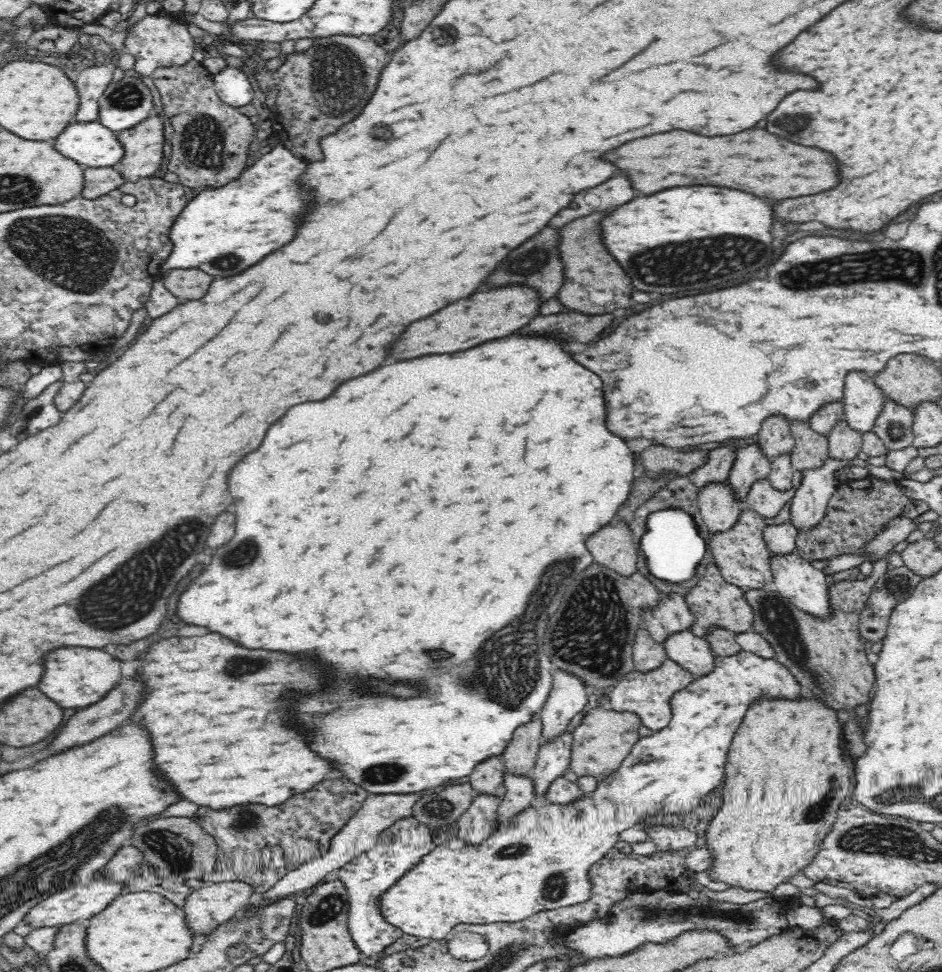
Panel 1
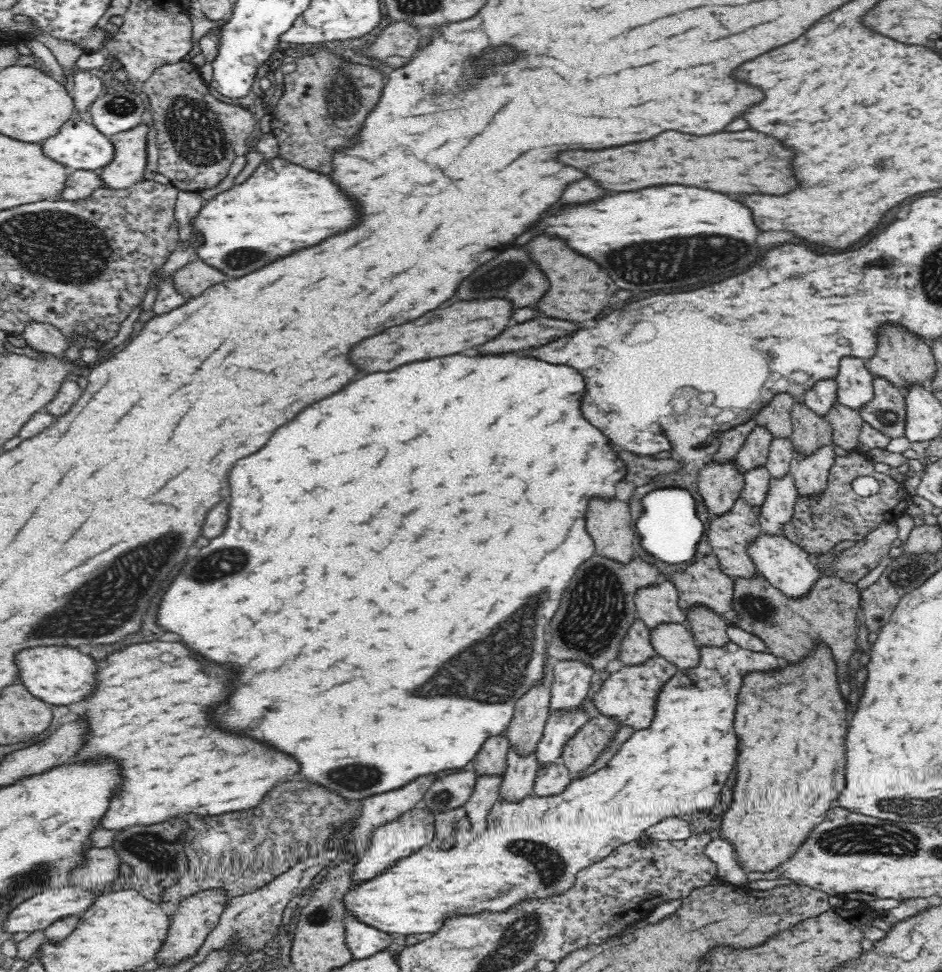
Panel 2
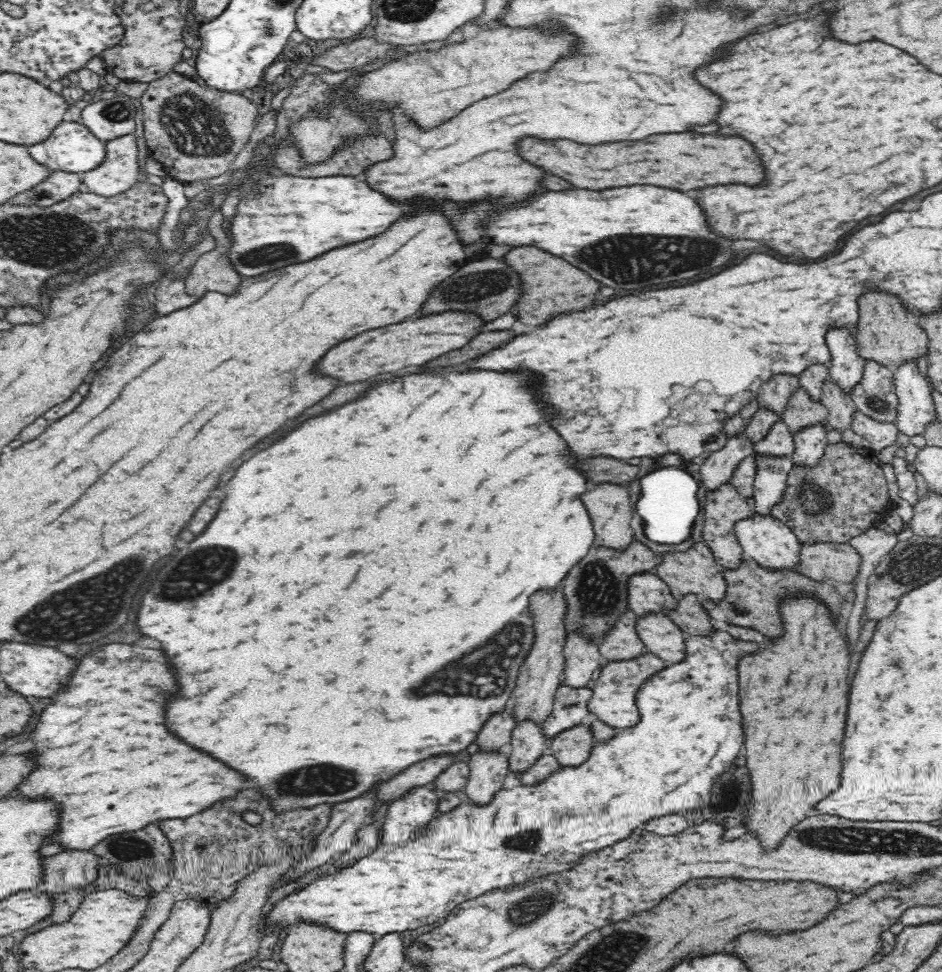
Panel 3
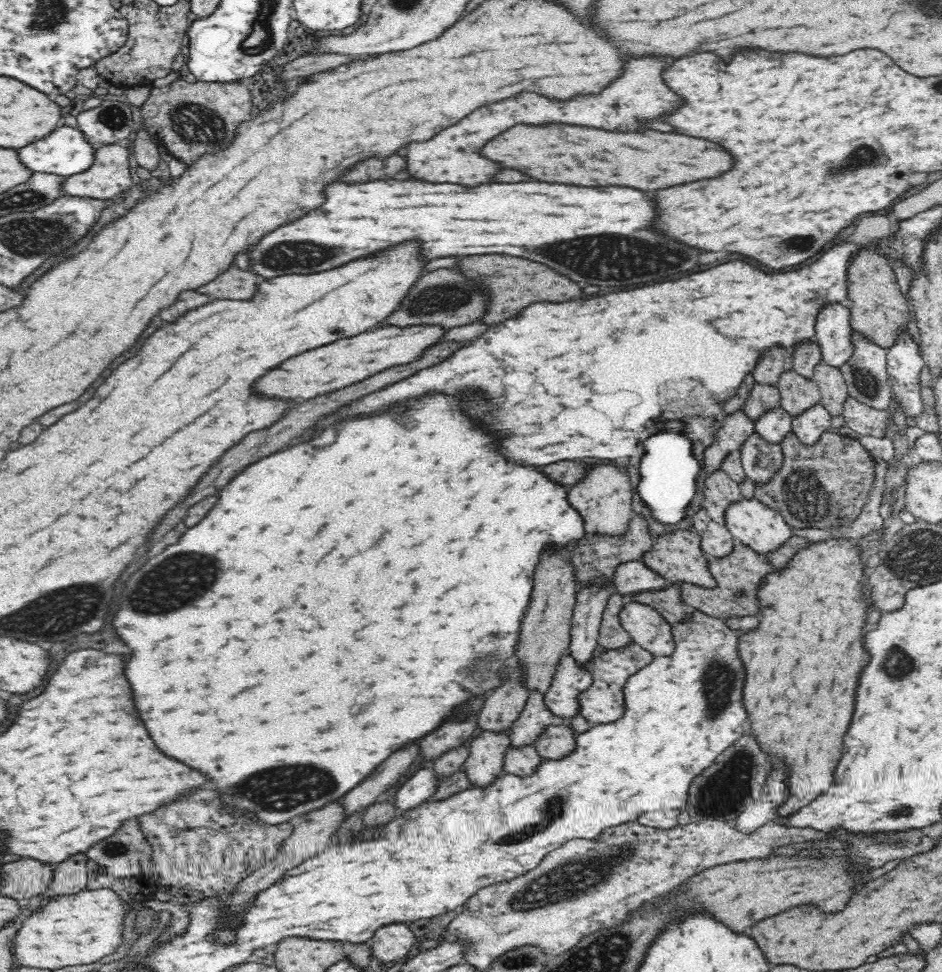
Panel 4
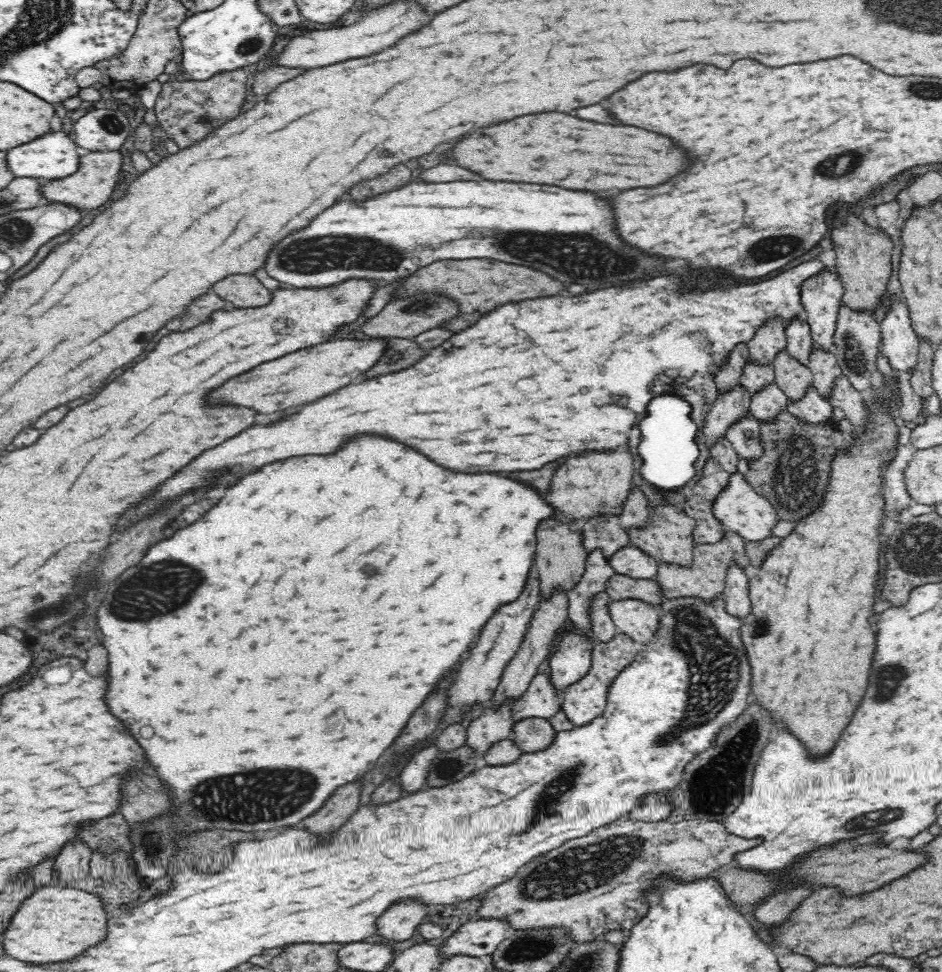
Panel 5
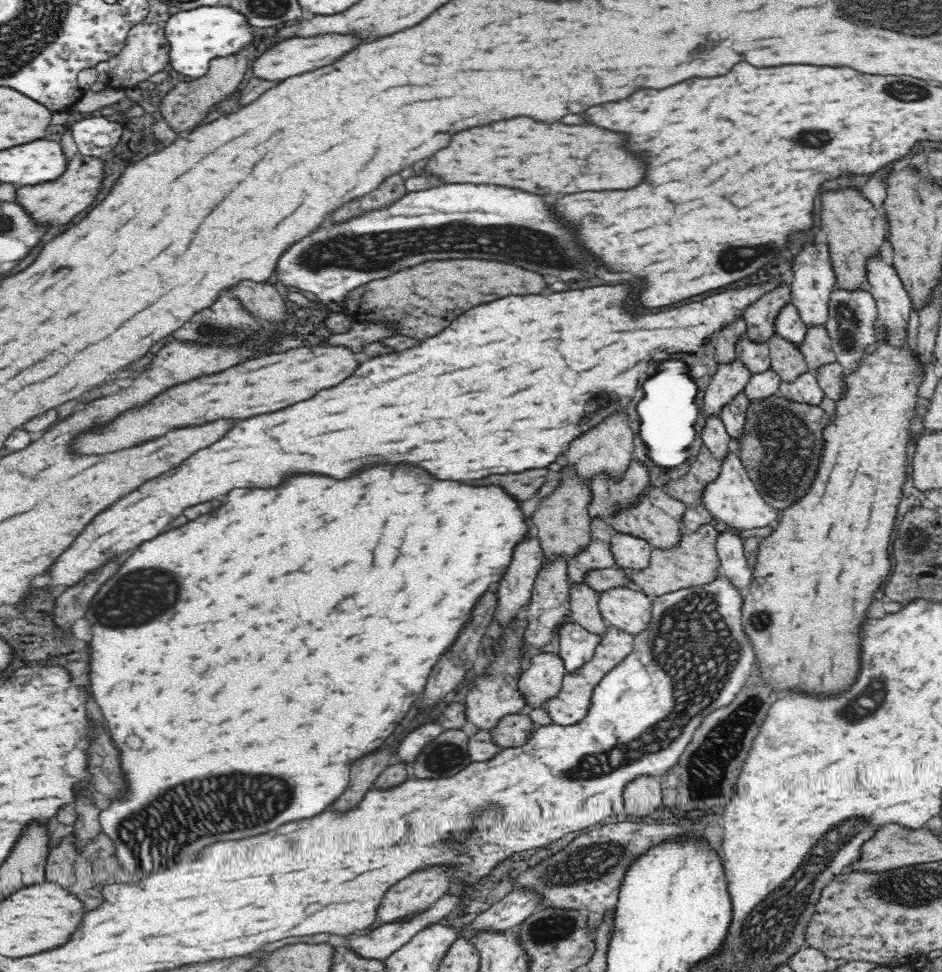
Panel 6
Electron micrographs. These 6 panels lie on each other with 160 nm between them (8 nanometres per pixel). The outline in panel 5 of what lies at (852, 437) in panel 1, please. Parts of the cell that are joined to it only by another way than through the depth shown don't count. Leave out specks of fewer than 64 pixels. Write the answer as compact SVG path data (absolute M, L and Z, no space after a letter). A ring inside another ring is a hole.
M814 346L807 367L812 371L813 386L816 391L829 402L832 399L838 378L843 376L835 355Z

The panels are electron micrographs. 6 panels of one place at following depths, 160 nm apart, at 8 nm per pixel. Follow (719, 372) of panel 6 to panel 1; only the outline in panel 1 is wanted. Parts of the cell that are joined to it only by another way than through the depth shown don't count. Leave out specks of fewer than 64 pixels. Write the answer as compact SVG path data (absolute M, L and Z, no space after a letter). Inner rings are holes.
M726 482L710 484L698 491L696 505L711 536L732 530L738 524L743 508L733 499Z

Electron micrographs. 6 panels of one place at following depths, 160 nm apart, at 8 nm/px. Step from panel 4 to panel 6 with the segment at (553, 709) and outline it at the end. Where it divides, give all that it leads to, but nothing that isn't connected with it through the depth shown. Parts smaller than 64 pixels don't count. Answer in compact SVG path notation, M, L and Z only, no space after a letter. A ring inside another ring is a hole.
M571 620L559 627L558 636L558 655L566 673L576 672L584 664L590 663L602 638Z

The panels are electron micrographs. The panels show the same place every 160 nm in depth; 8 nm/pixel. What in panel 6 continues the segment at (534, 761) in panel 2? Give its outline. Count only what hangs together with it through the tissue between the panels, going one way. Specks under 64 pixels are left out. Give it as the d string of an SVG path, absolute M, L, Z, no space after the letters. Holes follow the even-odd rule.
M554 651L536 654L517 682L518 692L525 702L525 711L545 708L550 700L554 700L561 690L565 674L564 663Z

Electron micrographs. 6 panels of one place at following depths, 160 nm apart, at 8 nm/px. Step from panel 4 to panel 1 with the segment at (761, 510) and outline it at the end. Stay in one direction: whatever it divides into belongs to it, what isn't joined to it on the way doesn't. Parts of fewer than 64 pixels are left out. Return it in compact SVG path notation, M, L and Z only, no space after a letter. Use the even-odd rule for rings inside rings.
M790 554L788 557L778 556L771 558L773 589L787 598L794 606L800 610L811 614L819 620L832 620L834 618L834 605L830 601L830 582L822 571L818 571L810 564L810 561L804 560L797 554Z

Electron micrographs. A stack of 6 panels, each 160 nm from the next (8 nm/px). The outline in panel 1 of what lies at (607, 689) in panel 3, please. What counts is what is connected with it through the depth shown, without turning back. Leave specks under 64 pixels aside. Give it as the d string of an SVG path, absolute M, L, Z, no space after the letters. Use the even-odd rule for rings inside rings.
M666 660L665 664L652 670L652 672L630 672L626 678L622 678L614 688L607 691L612 710L618 712L638 713L642 724L653 731L664 730L672 722L672 709L670 700L674 694L692 685L698 676L677 664L674 660Z

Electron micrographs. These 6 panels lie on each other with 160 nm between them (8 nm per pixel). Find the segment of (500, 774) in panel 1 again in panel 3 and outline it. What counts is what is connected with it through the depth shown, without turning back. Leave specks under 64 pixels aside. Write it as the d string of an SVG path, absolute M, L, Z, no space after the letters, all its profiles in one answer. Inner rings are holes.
M510 707L496 716L492 716L489 722L478 732L476 744L479 752L500 752L502 746L511 743L511 736L516 722L510 716Z

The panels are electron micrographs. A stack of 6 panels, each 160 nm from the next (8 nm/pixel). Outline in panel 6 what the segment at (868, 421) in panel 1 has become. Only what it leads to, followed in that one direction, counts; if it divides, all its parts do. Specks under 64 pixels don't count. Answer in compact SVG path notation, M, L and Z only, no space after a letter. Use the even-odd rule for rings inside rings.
M826 244L806 246L791 261L793 280L790 284L792 304L798 309L803 323L809 328L825 326L828 322L830 296L836 286L836 271L832 265L829 248Z

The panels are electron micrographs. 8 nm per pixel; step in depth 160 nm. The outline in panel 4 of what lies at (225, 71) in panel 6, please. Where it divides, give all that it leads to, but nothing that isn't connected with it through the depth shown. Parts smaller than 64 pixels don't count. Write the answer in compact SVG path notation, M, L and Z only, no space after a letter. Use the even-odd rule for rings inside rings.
M179 77L174 82L160 88L153 87L150 96L140 108L142 126L151 136L158 146L162 146L168 154L178 158L180 162L190 168L196 164L202 156L208 154L218 154L224 152L232 146L232 142L238 136L238 128L244 122L252 120L252 94L250 90L252 83L234 82L234 84L218 84L213 82L187 82L184 78Z

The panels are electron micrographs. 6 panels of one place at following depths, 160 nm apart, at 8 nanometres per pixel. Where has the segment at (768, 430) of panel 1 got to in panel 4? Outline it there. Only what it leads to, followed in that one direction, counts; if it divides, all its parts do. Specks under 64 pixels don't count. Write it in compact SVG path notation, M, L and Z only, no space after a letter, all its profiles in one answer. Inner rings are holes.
M776 350L762 356L762 360L752 372L752 377L757 385L777 388L782 372L790 372L790 370L794 370L792 352Z

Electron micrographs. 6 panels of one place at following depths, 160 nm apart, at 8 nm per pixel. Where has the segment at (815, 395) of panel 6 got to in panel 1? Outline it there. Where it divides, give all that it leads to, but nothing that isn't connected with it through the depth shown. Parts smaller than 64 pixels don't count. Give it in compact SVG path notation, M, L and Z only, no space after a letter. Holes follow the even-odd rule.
M828 458L822 468L804 470L797 490L790 502L790 525L799 532L808 532L818 527L826 518L830 500L840 481L834 476L836 470L847 462Z

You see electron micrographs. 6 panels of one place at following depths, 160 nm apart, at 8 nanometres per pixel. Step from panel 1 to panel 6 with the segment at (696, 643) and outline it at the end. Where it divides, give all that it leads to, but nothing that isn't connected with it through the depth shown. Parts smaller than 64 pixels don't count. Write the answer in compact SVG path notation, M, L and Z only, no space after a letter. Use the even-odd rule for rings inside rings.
M614 588L600 593L598 608L610 626L636 636L650 624L652 599L642 590Z

